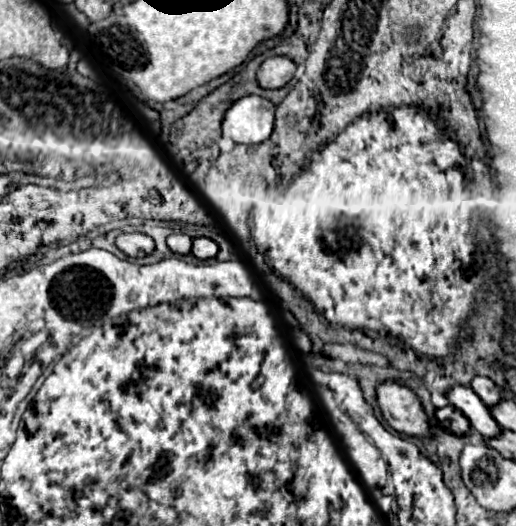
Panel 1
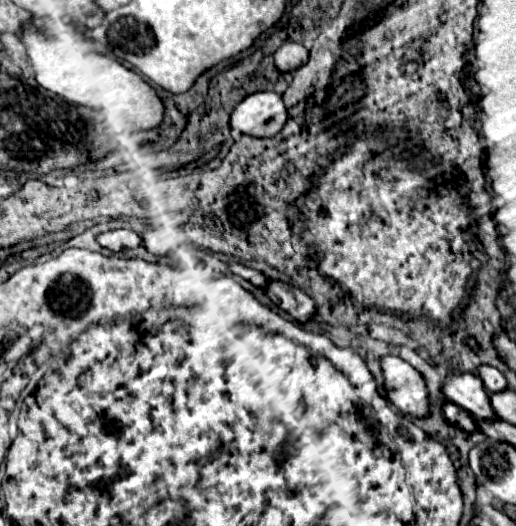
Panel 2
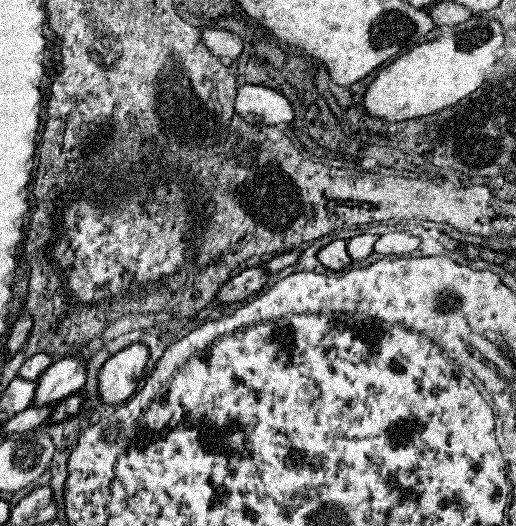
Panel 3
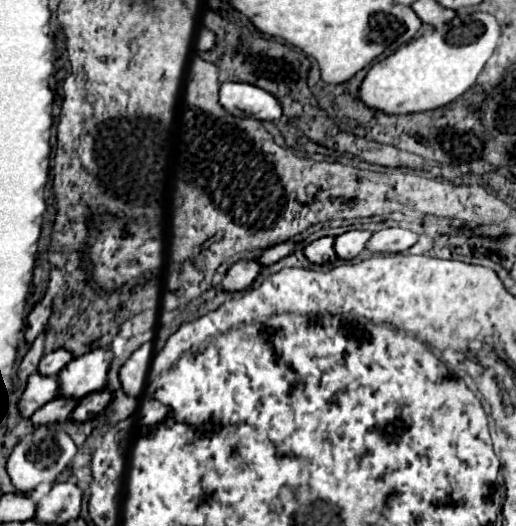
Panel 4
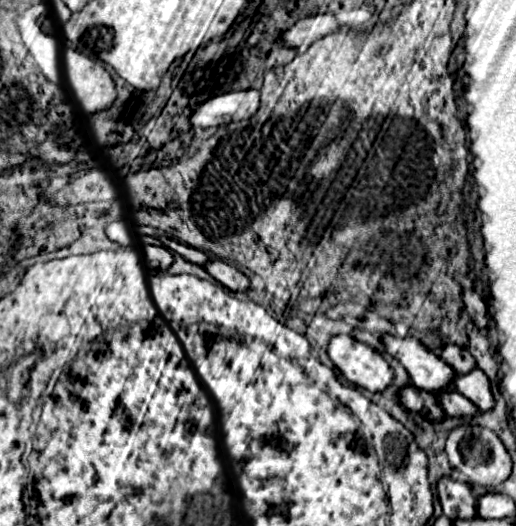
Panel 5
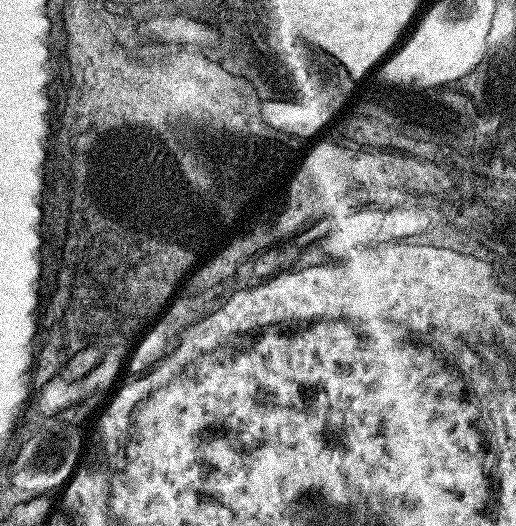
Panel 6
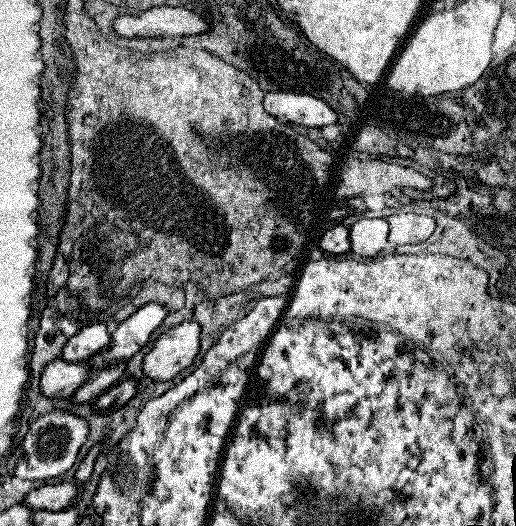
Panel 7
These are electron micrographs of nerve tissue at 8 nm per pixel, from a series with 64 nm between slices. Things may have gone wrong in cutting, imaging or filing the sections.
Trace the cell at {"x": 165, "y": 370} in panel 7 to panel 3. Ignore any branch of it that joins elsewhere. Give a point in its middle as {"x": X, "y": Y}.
{"x": 118, "y": 380}

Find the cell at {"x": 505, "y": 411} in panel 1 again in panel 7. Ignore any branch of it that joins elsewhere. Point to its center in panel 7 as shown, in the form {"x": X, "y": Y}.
{"x": 62, "y": 379}

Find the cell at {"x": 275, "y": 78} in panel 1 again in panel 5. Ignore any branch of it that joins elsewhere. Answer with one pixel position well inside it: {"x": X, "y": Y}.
{"x": 305, "y": 32}

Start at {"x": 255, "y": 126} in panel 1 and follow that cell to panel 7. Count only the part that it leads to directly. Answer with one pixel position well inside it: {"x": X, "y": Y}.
{"x": 304, "y": 109}

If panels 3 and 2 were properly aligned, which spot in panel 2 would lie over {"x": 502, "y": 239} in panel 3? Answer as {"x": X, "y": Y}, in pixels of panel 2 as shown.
{"x": 10, "y": 233}

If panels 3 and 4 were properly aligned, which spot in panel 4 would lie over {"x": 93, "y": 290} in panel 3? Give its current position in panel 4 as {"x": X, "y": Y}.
{"x": 108, "y": 292}

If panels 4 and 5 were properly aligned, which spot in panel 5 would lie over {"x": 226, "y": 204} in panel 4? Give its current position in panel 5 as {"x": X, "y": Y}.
{"x": 249, "y": 214}

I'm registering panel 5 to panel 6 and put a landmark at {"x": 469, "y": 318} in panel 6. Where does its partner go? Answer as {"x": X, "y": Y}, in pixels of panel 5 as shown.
{"x": 47, "y": 327}

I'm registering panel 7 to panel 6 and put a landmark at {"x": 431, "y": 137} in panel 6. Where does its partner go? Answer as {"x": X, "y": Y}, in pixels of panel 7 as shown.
{"x": 429, "y": 145}

